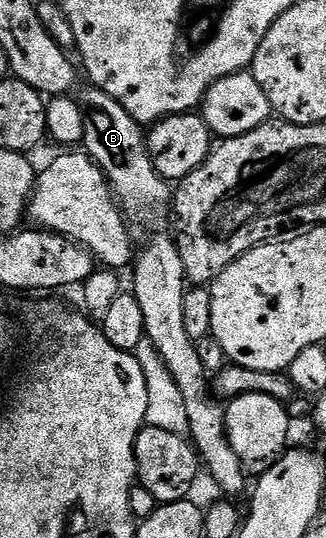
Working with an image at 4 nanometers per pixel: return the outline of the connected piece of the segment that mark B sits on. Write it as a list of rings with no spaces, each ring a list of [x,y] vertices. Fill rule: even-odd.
[[[81,88],[78,93],[82,115],[86,119],[83,148],[108,178],[127,224],[132,227],[137,225],[148,233],[156,233],[141,249],[139,246],[134,257],[134,268],[131,270],[133,273],[130,289],[142,307],[145,338],[154,343],[158,355],[162,355],[162,363],[170,367],[170,375],[174,375],[174,383],[178,383],[182,399],[186,399],[190,440],[201,462],[206,466],[206,473],[216,480],[218,488],[225,489],[228,493],[240,493],[244,489],[246,466],[240,462],[238,455],[234,455],[234,447],[230,447],[224,422],[225,406],[210,392],[210,377],[204,374],[204,361],[196,350],[199,349],[197,342],[192,341],[190,335],[186,335],[186,322],[182,316],[182,303],[186,292],[182,255],[175,240],[160,233],[170,225],[173,190],[154,167],[152,157],[148,154],[146,133],[141,122],[134,120],[113,97],[106,95],[104,89],[87,88]]]

